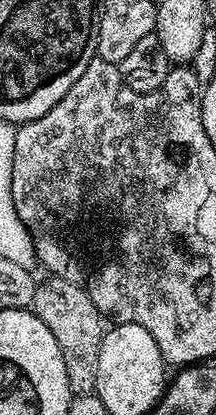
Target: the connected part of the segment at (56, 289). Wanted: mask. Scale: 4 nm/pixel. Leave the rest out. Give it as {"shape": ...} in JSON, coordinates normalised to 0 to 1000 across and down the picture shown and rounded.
{"shape":[[[213,667],[213,675],[181,680],[157,694],[157,728],[148,747],[204,783],[259,812],[259,831],[278,831],[278,860],[296,860],[296,899],[315,899],[315,928],[324,930],[329,954],[431,952],[444,928],[444,880],[463,880],[463,831],[481,805],[481,761],[463,745],[426,725],[412,699],[361,682],[338,682],[324,667]]]}

